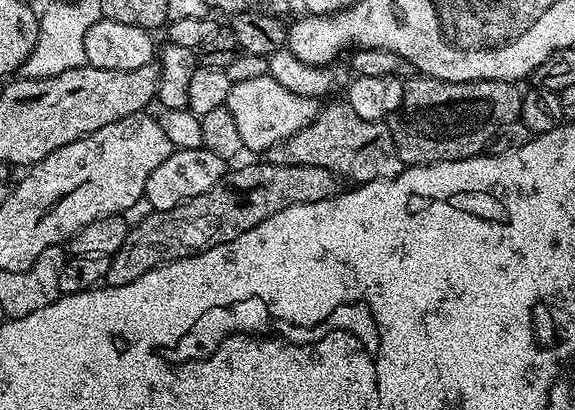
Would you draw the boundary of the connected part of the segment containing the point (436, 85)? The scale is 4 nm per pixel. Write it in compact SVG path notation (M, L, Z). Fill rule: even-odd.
M409 77L404 83L401 104L398 107L396 104L388 125L399 157L411 167L459 161L482 154L503 125L518 122L521 117L523 91L517 88L520 86L516 82L472 79L456 83L446 79Z

